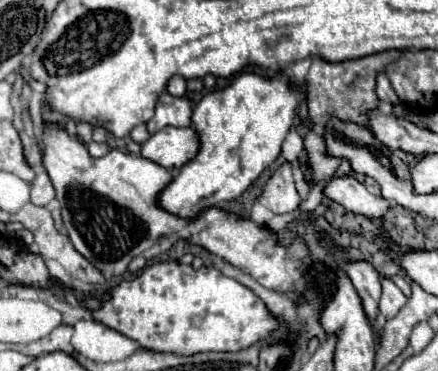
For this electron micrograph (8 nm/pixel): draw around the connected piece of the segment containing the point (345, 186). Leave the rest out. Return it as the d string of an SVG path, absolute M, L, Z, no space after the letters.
M343 176L329 182L325 196L339 202L353 214L361 214L369 220L379 220L389 212L389 202L381 194L369 192L355 176Z

